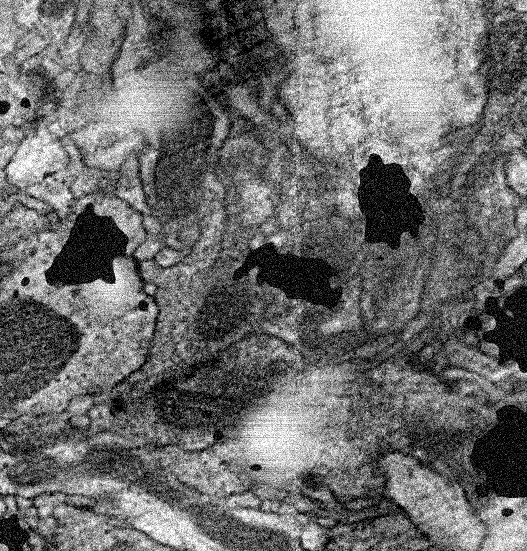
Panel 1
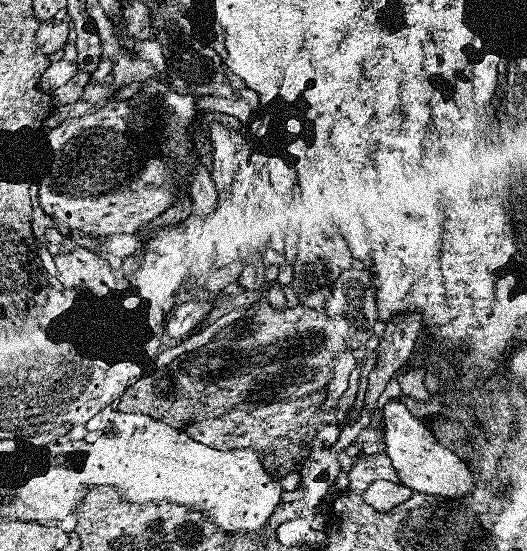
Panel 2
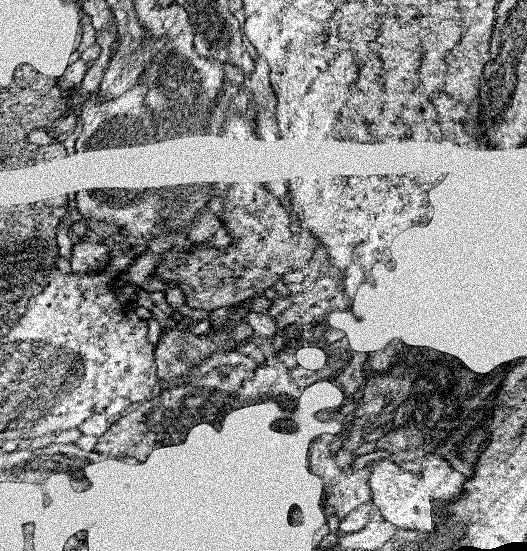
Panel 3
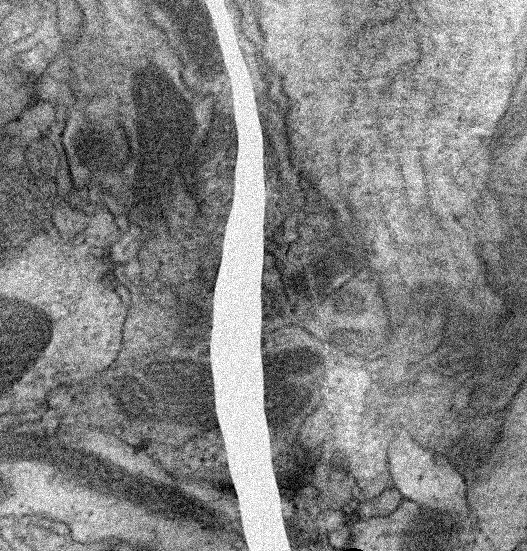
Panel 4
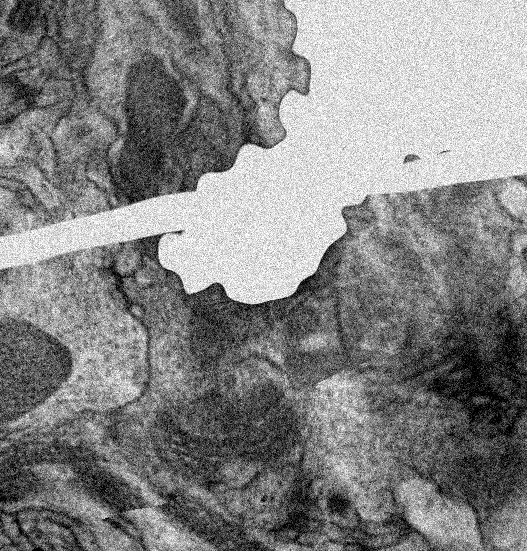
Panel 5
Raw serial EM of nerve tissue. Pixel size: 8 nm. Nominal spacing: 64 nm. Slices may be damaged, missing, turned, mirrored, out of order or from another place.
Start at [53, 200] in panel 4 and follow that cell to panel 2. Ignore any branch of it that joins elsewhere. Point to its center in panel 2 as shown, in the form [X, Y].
[86, 269]

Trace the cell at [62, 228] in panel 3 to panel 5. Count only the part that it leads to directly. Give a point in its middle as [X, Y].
[46, 160]

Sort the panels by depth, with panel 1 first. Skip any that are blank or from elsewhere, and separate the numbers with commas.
1, 5, 4, 3, 2

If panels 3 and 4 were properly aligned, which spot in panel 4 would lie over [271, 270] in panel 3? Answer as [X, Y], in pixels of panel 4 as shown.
[269, 224]

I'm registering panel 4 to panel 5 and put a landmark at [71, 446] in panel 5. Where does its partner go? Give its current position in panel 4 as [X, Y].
[48, 434]

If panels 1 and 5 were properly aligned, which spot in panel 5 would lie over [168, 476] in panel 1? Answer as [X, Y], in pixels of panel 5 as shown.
[214, 517]

